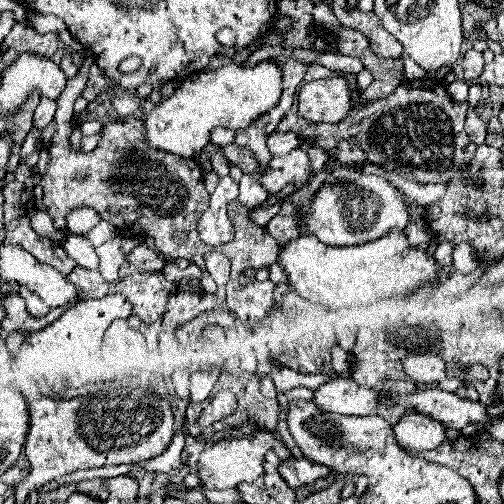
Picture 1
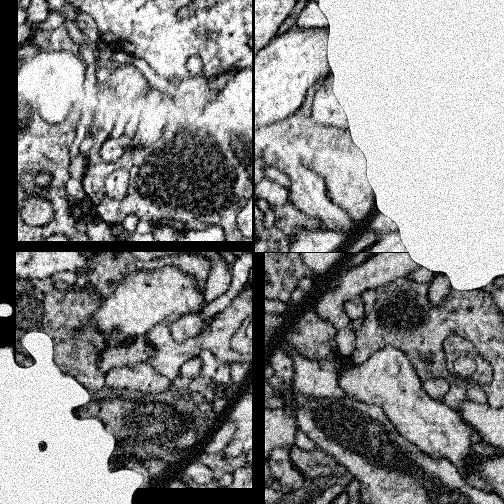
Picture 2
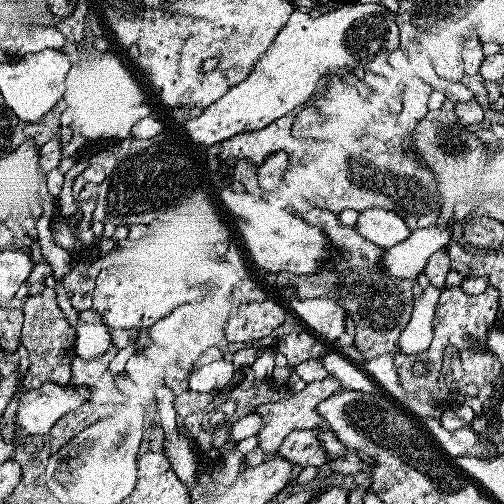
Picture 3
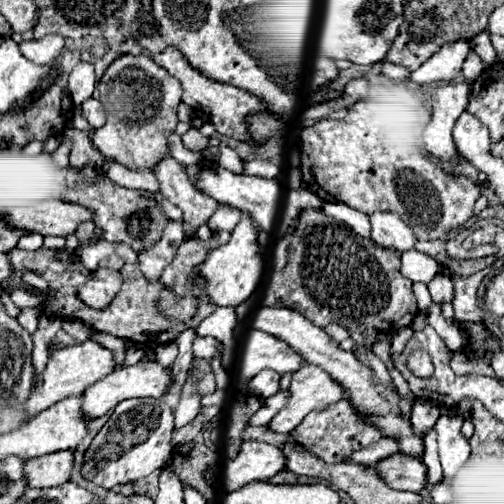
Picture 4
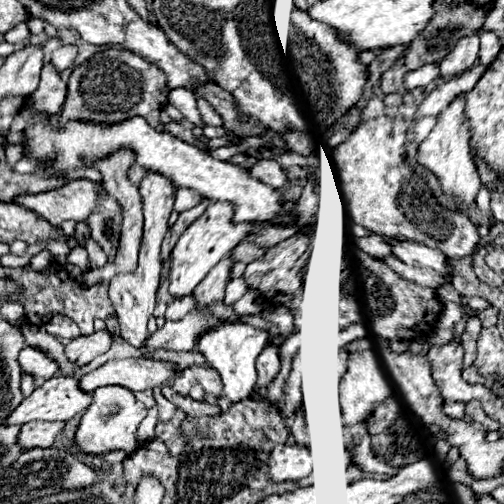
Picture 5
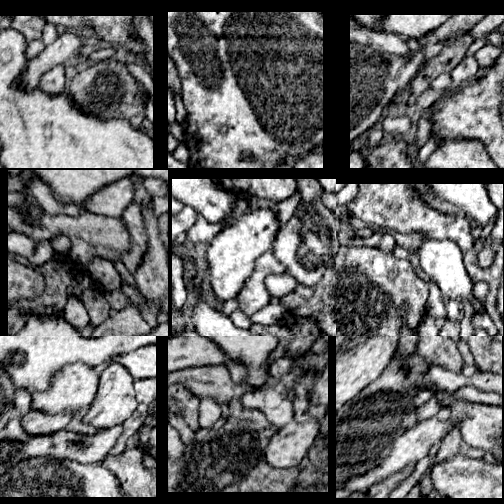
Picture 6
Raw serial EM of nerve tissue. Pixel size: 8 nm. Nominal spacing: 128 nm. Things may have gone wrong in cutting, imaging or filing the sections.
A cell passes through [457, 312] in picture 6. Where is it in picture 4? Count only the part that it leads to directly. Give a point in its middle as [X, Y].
[422, 292]

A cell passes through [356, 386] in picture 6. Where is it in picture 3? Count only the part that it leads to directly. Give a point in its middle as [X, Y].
[280, 419]

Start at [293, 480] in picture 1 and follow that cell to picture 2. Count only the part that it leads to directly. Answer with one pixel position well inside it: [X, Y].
[315, 464]

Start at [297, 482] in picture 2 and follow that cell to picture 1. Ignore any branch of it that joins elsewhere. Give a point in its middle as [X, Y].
[275, 484]

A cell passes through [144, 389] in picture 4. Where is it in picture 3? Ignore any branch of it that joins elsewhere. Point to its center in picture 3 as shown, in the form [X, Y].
[40, 410]

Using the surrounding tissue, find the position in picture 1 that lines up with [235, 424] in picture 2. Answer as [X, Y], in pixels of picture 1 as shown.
[234, 451]

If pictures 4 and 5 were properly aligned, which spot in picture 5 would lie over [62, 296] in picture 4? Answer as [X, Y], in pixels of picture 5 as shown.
[49, 300]

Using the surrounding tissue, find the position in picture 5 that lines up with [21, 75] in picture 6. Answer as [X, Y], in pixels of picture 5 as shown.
[13, 62]

